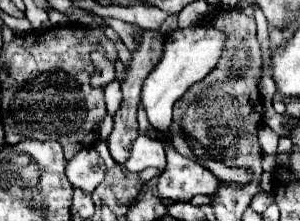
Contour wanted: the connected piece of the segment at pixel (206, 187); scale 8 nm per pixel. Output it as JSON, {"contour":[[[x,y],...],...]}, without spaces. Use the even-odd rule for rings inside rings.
{"contour":[[[165,144],[167,166],[157,180],[157,192],[161,198],[171,198],[175,202],[189,202],[197,194],[213,194],[219,180],[197,162],[183,158],[175,152],[173,144]]]}

